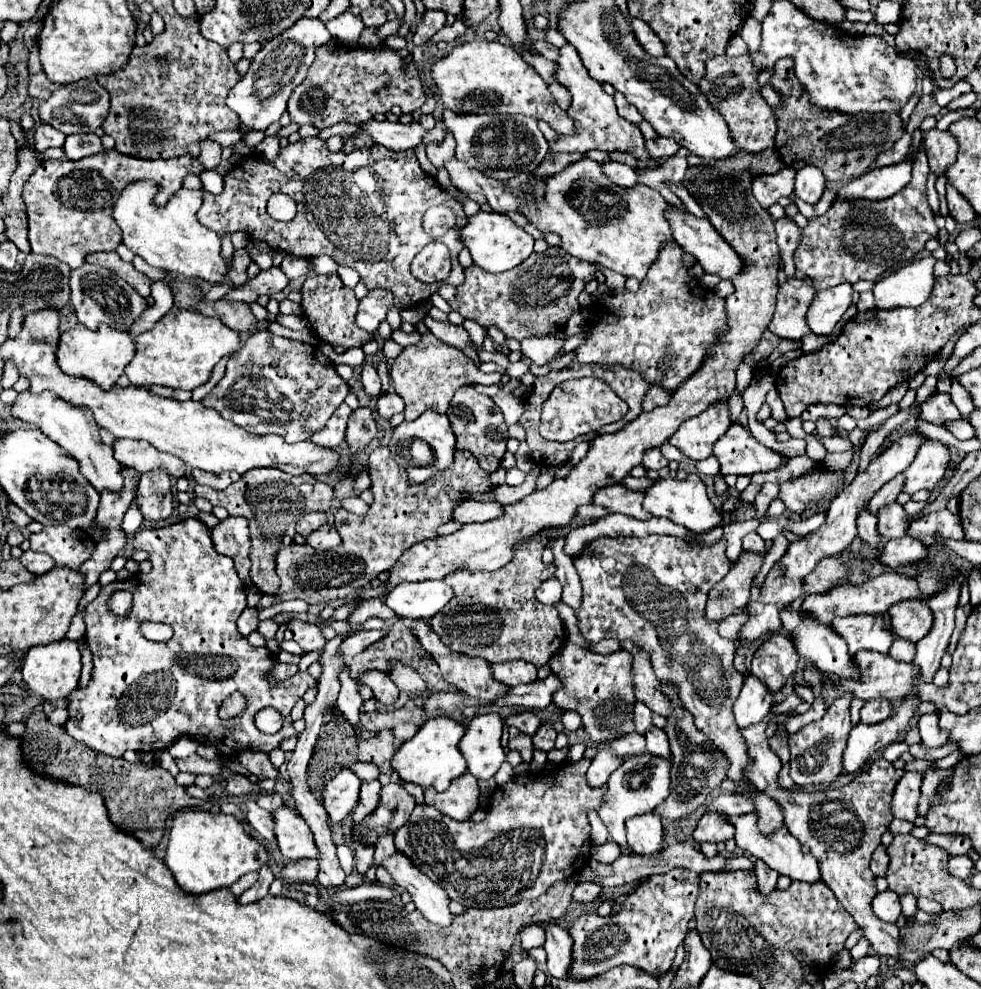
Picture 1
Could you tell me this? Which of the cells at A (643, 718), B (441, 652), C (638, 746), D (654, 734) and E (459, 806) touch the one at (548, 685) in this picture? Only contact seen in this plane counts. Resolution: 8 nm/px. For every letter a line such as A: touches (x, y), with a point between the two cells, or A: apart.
A: apart
B: touches (500, 695)
C: apart
D: apart
E: apart

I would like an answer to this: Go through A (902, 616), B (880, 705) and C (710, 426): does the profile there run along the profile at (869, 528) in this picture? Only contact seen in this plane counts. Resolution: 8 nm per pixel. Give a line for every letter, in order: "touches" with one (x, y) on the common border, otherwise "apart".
A: apart
B: apart
C: apart

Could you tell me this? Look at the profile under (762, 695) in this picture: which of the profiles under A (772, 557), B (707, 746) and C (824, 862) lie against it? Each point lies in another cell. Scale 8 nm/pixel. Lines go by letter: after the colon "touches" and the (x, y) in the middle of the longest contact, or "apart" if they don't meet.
A: apart
B: apart
C: touches (756, 722)

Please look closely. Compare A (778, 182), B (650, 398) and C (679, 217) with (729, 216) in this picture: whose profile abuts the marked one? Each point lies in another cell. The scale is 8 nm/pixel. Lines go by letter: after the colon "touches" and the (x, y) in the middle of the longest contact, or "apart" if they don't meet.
A: touches (755, 196)
B: touches (658, 405)
C: touches (728, 244)

